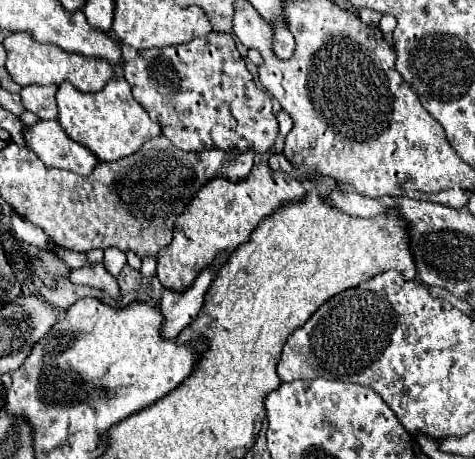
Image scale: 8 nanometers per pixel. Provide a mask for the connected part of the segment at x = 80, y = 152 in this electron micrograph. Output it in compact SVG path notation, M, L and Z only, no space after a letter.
M39 121L37 125L31 125L25 133L25 141L49 167L67 169L87 177L95 171L95 165L101 163L87 147L67 137L63 127L59 127L59 121Z

